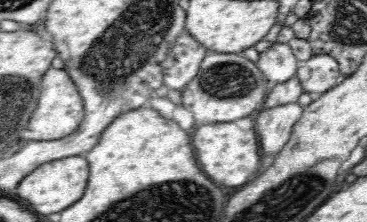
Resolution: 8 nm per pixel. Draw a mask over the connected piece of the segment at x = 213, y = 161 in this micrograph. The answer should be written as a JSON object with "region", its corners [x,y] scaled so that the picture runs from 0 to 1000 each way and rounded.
{"region":[[[638,545],[542,559],[531,577],[537,586],[520,613],[531,712],[580,820],[613,838],[662,838],[689,811],[689,784],[700,784],[711,757],[711,667],[700,640],[703,613],[689,586],[657,586]]]}

